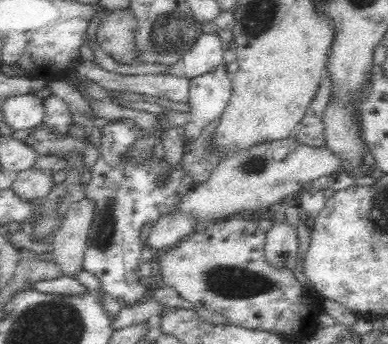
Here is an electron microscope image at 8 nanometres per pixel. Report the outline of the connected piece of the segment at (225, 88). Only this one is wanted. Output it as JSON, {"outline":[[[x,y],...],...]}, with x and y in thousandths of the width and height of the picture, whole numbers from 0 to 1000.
{"outline":[[[580,177],[552,203],[487,227],[490,352],[469,381],[479,407],[500,407],[546,349],[567,340],[598,273],[598,233]]]}

